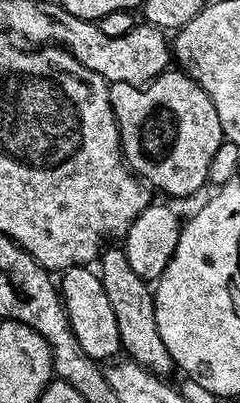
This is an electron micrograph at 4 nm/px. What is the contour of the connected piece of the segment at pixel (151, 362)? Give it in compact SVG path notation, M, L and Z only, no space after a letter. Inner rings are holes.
M122 249L107 250L102 253L99 260L99 267L101 266L99 277L108 299L111 300L111 308L114 309L119 323L122 349L132 361L140 364L148 372L160 378L167 378L171 372L174 373L175 363L170 353L167 352L162 337L159 336L154 316L152 289L147 288L142 275L134 272Z

